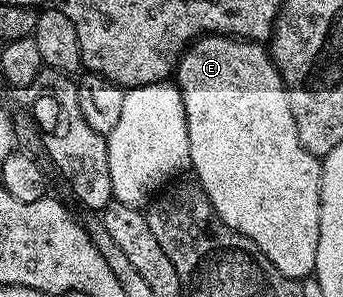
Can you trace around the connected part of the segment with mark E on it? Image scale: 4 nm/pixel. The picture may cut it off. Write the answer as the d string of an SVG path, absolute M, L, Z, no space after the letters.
M223 34L202 36L177 59L175 85L181 91L190 137L189 166L197 173L196 181L207 192L223 224L254 242L283 276L308 279L317 269L321 158L299 144L289 91L273 63L272 54L260 42Z

